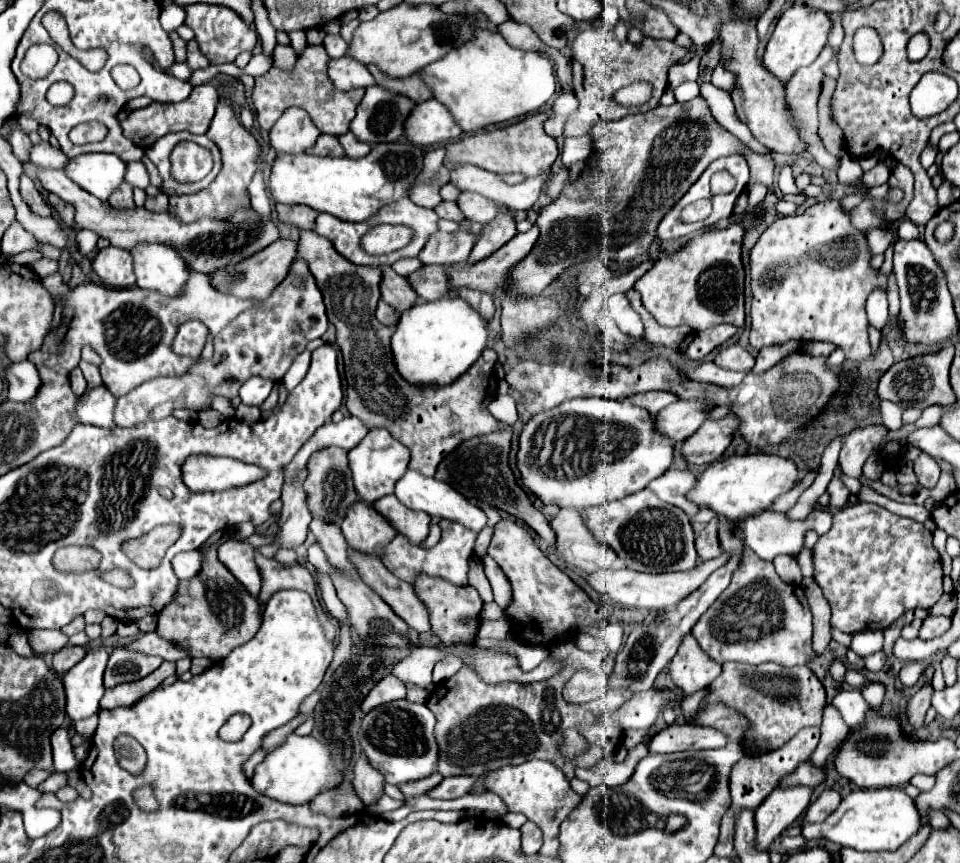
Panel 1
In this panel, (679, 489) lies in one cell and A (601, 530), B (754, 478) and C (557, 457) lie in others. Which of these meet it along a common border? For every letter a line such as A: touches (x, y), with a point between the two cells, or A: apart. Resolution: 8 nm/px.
A: touches (669, 503)
B: touches (690, 491)
C: touches (658, 476)

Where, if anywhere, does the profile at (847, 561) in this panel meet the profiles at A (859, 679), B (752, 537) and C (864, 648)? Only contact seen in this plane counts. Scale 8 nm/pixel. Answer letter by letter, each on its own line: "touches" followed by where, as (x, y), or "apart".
A: apart
B: touches (831, 524)
C: touches (866, 630)

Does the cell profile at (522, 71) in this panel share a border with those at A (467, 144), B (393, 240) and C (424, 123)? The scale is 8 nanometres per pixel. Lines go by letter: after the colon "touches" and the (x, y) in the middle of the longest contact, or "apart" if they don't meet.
A: touches (474, 132)
B: apart
C: touches (450, 113)

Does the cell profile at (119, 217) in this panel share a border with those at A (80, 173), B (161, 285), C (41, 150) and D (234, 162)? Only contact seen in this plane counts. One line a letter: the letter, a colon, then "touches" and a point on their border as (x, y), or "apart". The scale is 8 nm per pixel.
A: touches (82, 187)
B: touches (165, 246)
C: touches (45, 167)
D: touches (205, 215)

